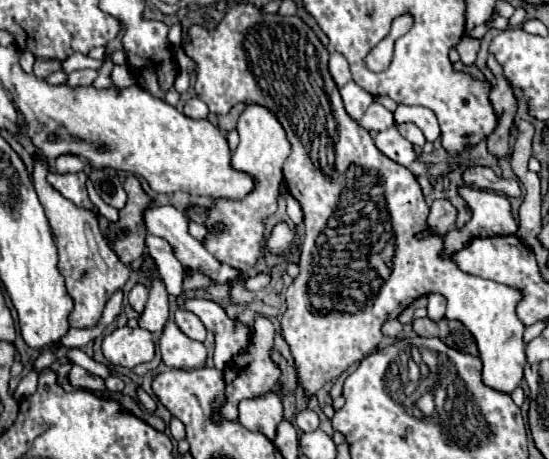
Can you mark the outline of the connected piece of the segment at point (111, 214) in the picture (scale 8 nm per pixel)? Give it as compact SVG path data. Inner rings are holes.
M87 182L87 186L89 186L89 198L95 202L95 206L99 208L99 212L101 212L109 222L117 222L117 220L119 220L119 212L117 212L115 208L107 206L107 204L97 196L97 192L95 192L95 188L93 188L91 182Z

